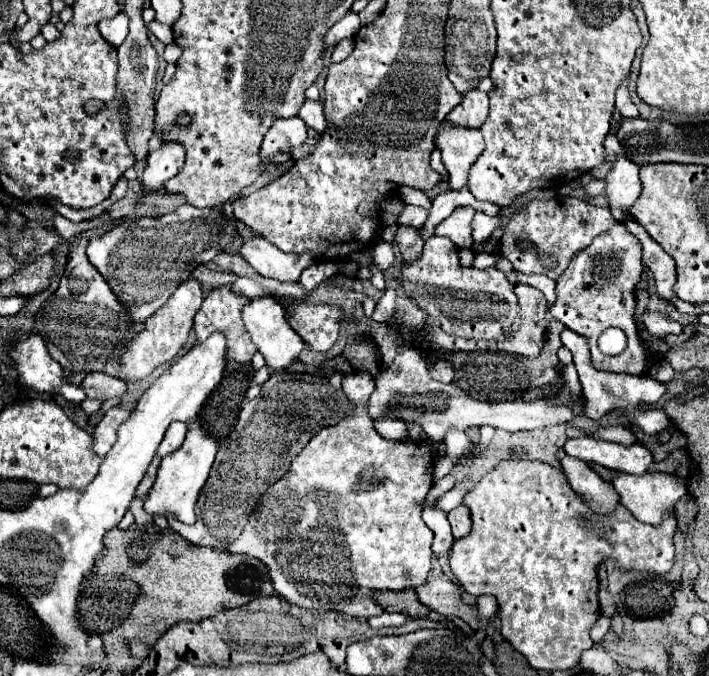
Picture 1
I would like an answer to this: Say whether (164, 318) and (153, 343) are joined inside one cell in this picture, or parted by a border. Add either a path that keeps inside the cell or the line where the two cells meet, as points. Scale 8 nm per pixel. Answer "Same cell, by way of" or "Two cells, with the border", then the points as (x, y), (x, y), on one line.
Same cell, by way of (166, 334)

